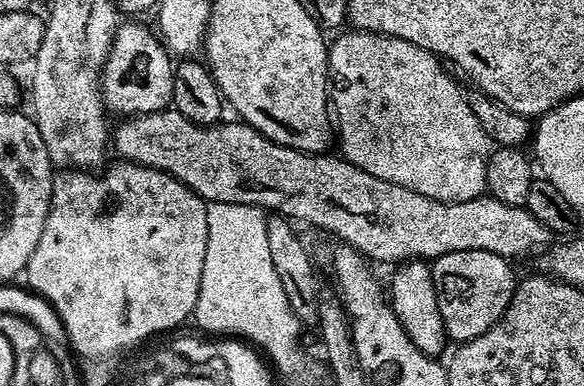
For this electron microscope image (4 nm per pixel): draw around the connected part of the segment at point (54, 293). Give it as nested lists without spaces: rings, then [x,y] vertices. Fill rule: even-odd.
[[[126,162],[108,163],[102,171],[95,170],[63,170],[52,179],[51,205],[45,218],[45,230],[41,230],[41,239],[37,241],[37,250],[33,250],[33,258],[29,258],[25,269],[25,277],[30,291],[43,297],[60,316],[70,345],[78,345],[83,352],[96,353],[110,351],[119,344],[130,343],[139,339],[155,328],[168,325],[178,329],[186,320],[192,319],[195,303],[199,297],[201,286],[201,270],[205,266],[205,242],[209,242],[209,222],[205,222],[208,201],[202,200],[193,189],[185,186],[168,172],[162,172],[149,166],[129,164]]]

